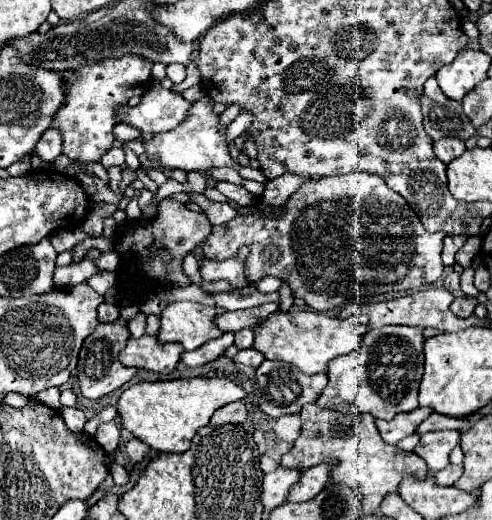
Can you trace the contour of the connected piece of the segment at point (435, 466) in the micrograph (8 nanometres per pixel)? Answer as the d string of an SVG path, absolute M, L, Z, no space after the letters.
M458 431L424 433L420 437L420 443L414 447L414 453L428 463L430 473L436 473L450 463L448 455L456 445L460 445L460 433Z

